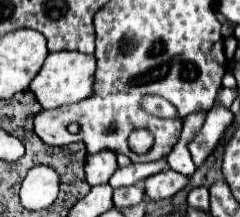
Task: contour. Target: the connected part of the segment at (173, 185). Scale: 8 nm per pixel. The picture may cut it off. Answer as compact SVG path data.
M165 169L157 175L151 175L145 179L145 195L151 201L159 201L159 199L169 199L175 193L179 193L185 185L189 183L189 177L183 173L177 173L173 169Z

